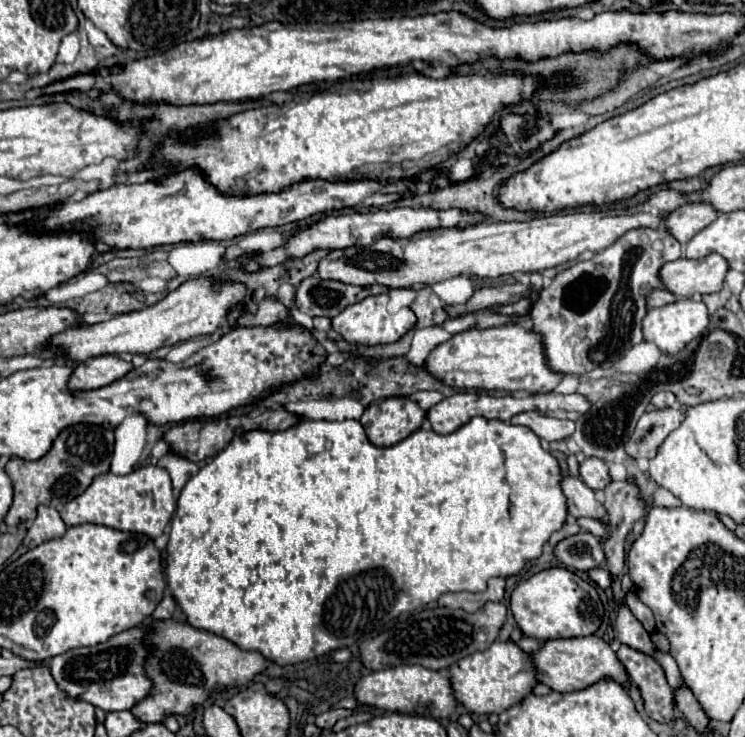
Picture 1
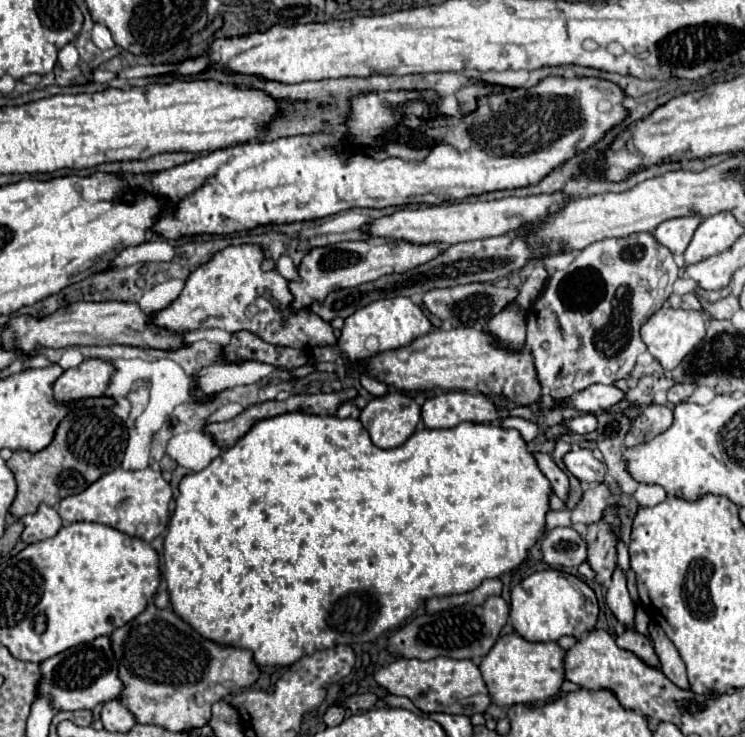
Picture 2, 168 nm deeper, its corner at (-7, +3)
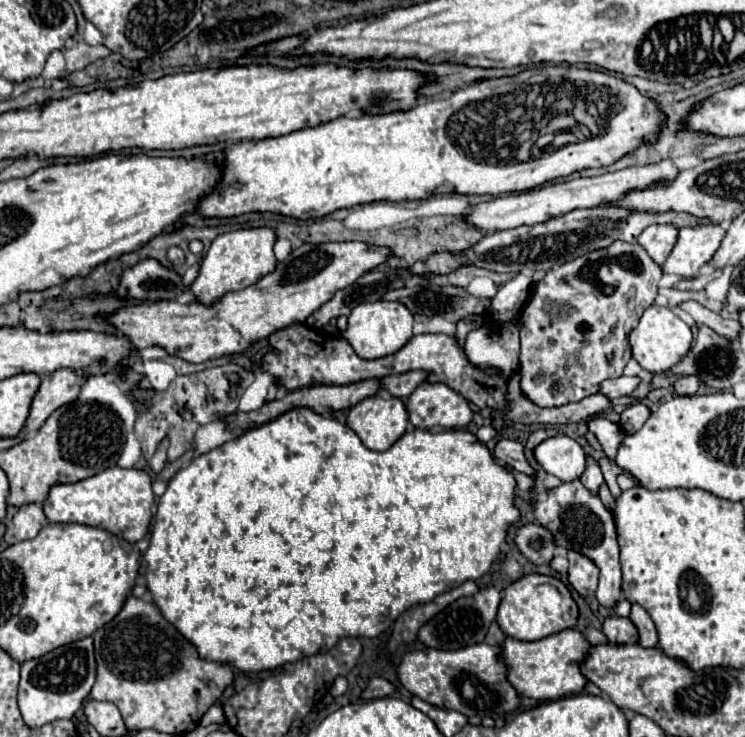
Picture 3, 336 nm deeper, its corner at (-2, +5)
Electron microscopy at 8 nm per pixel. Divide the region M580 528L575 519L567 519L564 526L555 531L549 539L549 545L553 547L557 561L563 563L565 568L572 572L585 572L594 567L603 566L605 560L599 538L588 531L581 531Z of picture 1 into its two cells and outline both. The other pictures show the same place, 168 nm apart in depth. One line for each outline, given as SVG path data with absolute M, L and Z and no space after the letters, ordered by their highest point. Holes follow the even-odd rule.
M567 519L564 522L564 526L558 531L555 531L549 539L549 545L556 546L558 542L562 539L566 539L566 537L571 537L572 535L576 535L576 533L581 532L580 525L575 521L575 519Z
M581 531L562 539L553 546L553 551L557 561L572 572L585 572L603 566L605 560L599 538L588 531Z

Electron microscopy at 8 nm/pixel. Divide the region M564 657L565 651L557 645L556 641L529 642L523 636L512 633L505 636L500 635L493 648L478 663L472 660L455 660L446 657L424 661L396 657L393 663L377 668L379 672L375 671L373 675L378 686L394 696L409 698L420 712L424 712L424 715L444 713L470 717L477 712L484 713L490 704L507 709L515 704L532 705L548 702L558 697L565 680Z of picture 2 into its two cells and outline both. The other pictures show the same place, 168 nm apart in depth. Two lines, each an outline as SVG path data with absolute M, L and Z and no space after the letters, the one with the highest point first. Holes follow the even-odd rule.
M517 633L500 635L489 653L478 661L490 704L507 709L515 704L532 705L558 697L565 680L564 657L565 651L556 641L529 642Z
M446 657L424 661L396 658L393 663L377 668L379 672L373 672L374 681L389 694L409 698L420 712L424 712L424 715L444 713L470 717L477 712L484 713L489 707L490 697L478 663Z

